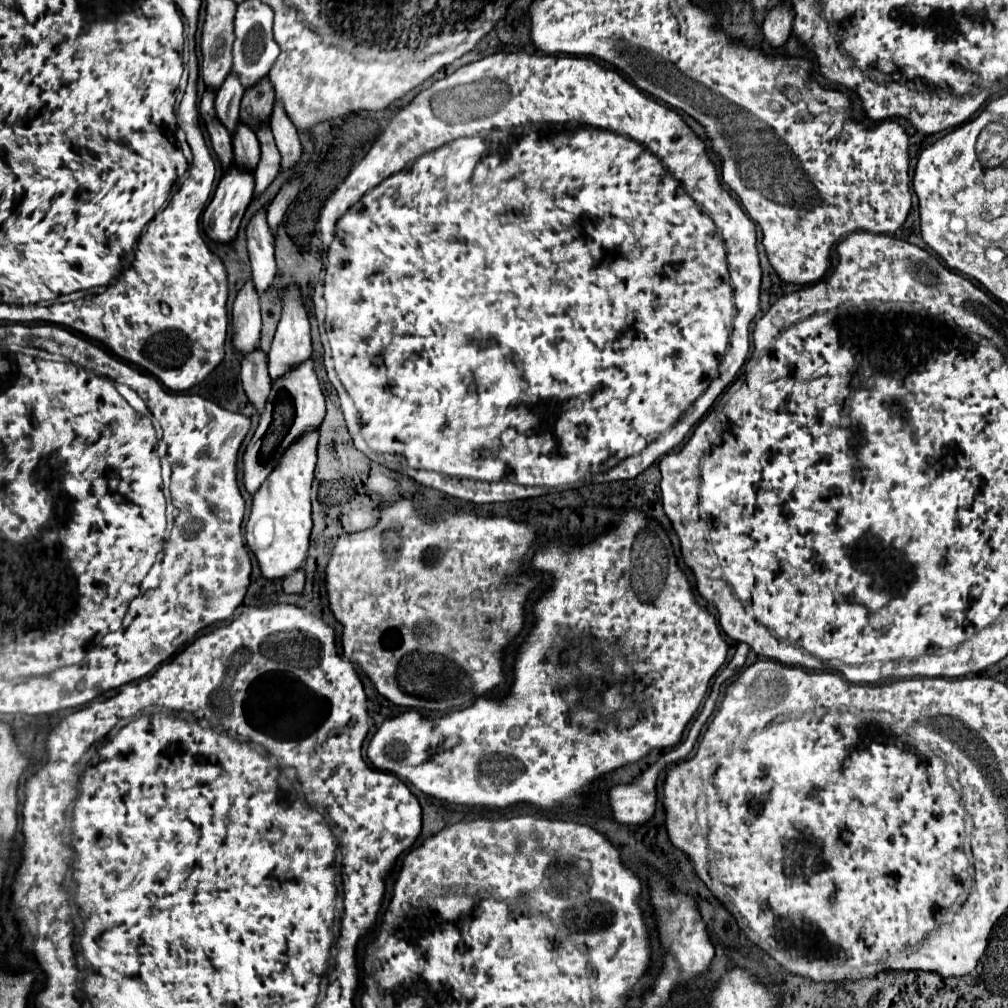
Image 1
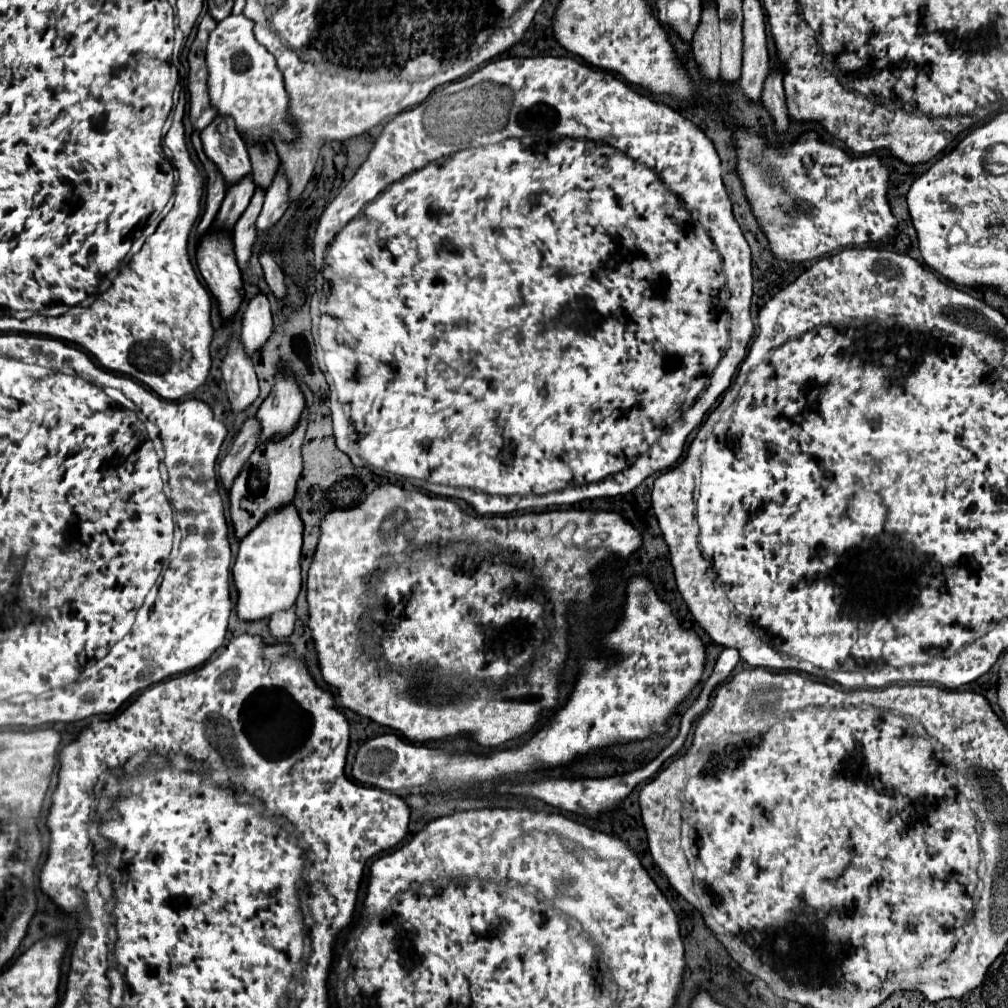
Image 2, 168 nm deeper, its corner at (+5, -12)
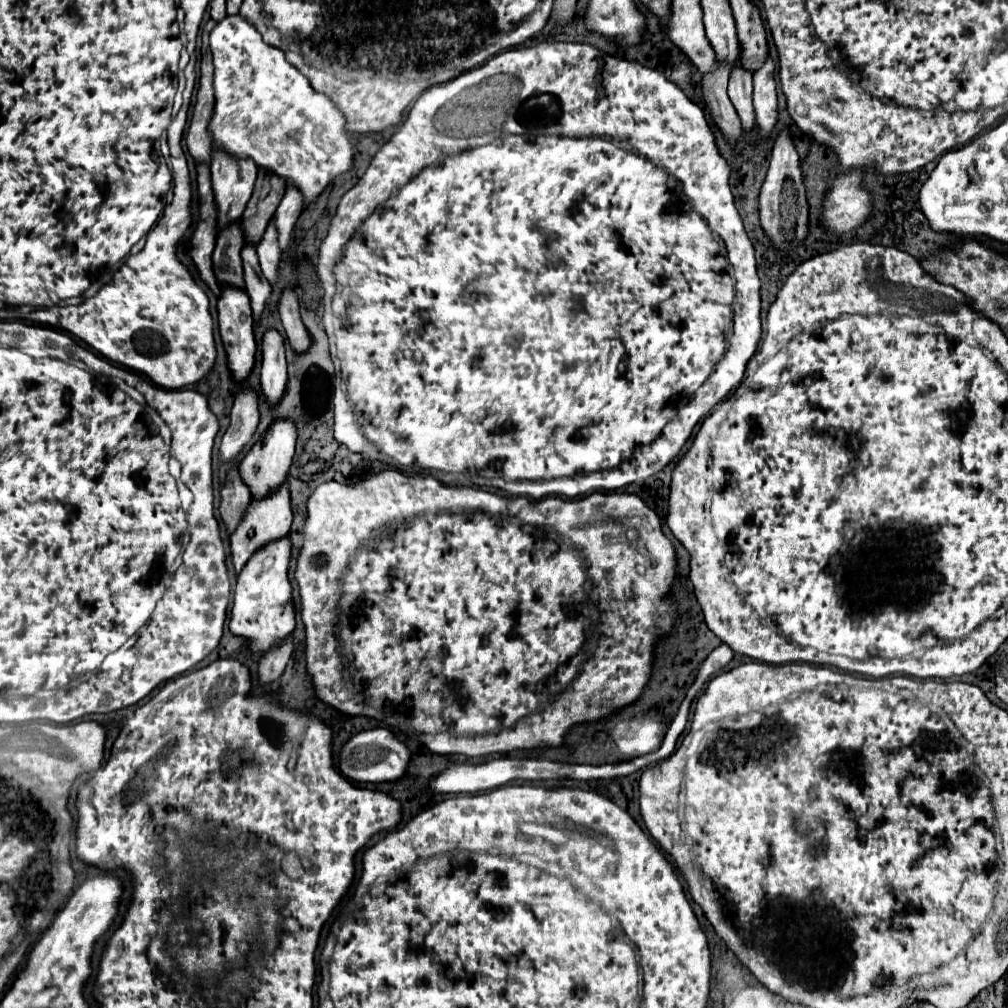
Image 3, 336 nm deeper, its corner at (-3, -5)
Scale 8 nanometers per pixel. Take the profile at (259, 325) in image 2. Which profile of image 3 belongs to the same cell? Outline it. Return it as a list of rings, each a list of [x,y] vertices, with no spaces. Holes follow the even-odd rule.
[[[269,329],[269,331],[263,333],[261,353],[263,353],[263,365],[261,365],[261,395],[265,395],[271,405],[275,405],[275,403],[279,403],[281,395],[285,393],[285,385],[287,385],[285,341],[283,341],[283,335],[277,329]]]

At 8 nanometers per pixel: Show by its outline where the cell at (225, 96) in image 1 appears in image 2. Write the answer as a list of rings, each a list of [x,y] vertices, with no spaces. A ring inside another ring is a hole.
[[[215,118],[207,130],[201,134],[205,156],[217,166],[227,188],[239,182],[243,176],[251,172],[251,162],[247,148],[239,134],[235,134],[235,126],[231,126],[231,118]]]

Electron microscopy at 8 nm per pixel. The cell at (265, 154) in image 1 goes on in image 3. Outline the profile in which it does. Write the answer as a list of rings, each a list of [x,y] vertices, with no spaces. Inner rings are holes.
[[[243,247],[241,257],[243,257],[243,269],[245,269],[245,289],[251,297],[253,317],[259,319],[271,295],[271,285],[267,283],[267,279],[263,279],[263,271],[259,271],[259,257],[255,247]]]

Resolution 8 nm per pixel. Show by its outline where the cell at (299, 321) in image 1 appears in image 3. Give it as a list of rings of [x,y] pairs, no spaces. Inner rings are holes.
[[[279,419],[275,425],[271,425],[257,443],[253,443],[253,447],[249,449],[249,453],[243,457],[239,469],[241,469],[241,477],[243,481],[249,485],[251,493],[255,497],[263,497],[267,493],[271,493],[275,487],[279,487],[283,483],[283,479],[289,473],[291,467],[291,459],[295,455],[295,441],[297,441],[297,427],[291,419]]]

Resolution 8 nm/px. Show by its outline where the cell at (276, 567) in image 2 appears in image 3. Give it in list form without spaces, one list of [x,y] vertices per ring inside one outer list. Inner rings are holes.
[[[285,535],[283,539],[279,539],[279,543],[267,543],[267,547],[259,547],[259,551],[255,551],[255,555],[247,561],[247,567],[243,567],[243,571],[237,577],[229,629],[233,635],[243,635],[249,639],[253,659],[259,659],[269,647],[273,647],[277,641],[281,641],[295,629],[295,605],[293,605],[293,587],[289,581],[289,563],[291,563],[291,539],[289,535]]]

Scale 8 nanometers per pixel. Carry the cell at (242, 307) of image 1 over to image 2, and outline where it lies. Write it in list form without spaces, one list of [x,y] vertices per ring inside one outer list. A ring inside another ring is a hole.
[[[231,338],[229,352],[223,360],[223,380],[227,384],[227,398],[231,410],[243,412],[247,410],[259,396],[257,376],[251,364],[251,358],[243,350],[243,342],[239,338]]]

